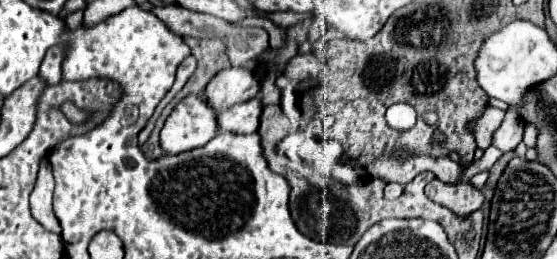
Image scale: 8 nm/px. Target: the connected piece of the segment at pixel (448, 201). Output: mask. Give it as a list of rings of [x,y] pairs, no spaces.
[[[438,178],[426,184],[426,196],[458,216],[472,214],[484,202],[484,196],[472,184],[444,184]]]

